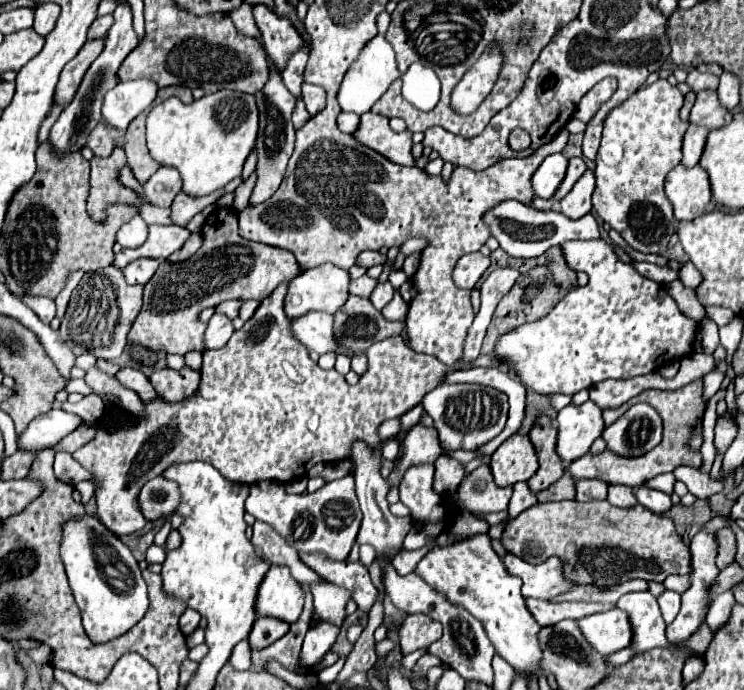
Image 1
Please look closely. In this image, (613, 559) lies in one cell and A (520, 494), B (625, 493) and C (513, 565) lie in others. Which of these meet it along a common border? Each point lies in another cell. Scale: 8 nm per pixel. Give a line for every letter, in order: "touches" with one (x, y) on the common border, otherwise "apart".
A: touches (523, 511)
B: touches (618, 506)
C: touches (544, 561)

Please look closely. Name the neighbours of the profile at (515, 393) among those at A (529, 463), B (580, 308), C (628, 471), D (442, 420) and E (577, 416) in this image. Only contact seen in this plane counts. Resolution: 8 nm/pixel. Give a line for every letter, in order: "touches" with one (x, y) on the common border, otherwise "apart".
A: touches (503, 441)
B: touches (516, 377)
C: apart
D: touches (496, 389)
E: apart

